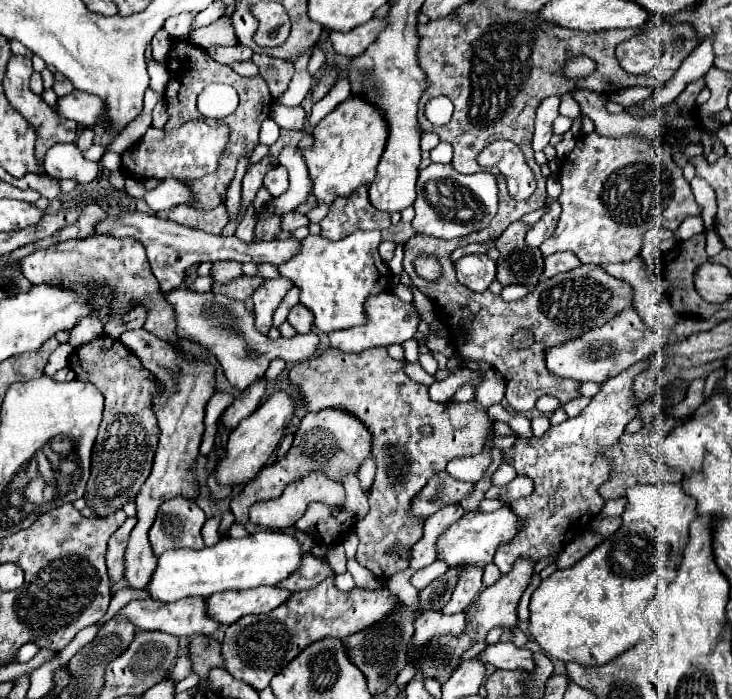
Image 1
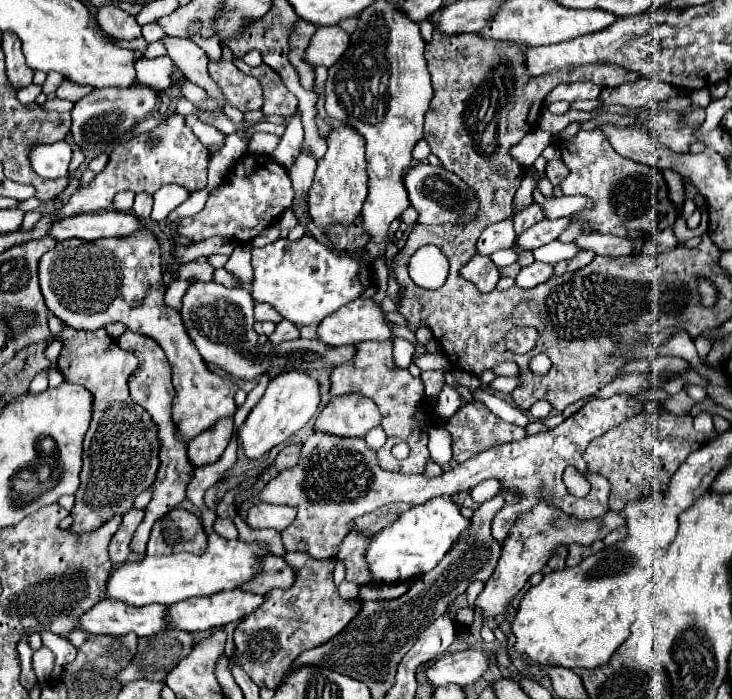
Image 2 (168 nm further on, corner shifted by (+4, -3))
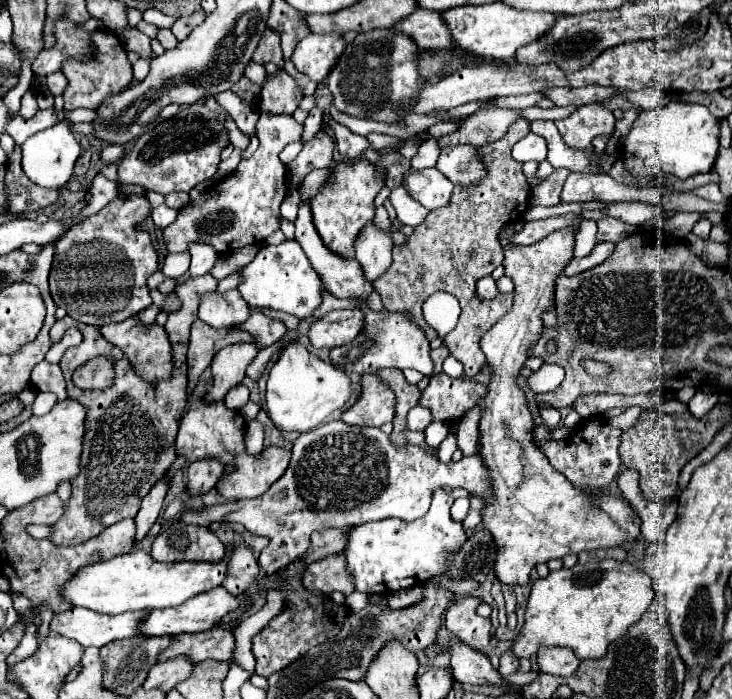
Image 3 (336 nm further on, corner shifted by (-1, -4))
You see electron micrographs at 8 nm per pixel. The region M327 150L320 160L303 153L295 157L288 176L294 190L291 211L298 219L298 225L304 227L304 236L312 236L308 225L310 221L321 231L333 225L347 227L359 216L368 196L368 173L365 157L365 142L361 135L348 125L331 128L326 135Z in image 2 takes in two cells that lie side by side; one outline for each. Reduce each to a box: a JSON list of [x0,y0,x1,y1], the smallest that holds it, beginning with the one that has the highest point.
[[309,125,368,231],[287,153,317,236]]

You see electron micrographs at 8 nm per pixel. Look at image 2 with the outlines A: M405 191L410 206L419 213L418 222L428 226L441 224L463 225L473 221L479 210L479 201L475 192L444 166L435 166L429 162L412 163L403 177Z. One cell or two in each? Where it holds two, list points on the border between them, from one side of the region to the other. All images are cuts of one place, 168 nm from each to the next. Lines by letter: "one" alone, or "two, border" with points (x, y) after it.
A: one

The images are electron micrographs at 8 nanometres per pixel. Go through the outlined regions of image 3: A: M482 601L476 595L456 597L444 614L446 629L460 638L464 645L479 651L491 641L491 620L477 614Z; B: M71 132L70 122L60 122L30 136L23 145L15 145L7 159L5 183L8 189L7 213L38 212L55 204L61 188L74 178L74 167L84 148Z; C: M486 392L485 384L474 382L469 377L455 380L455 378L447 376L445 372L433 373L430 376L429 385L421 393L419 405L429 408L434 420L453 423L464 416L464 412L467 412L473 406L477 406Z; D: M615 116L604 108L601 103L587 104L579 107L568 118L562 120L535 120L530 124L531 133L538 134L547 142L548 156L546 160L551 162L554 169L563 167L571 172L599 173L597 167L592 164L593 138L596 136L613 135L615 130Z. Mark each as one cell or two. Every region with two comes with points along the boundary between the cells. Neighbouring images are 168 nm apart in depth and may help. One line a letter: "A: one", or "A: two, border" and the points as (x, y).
A: one
B: two, border (21, 145), (20, 163), (22, 171), (41, 186), (61, 187)
C: one
D: two, border (555, 122), (554, 125), (558, 134), (567, 145), (575, 149), (591, 149)

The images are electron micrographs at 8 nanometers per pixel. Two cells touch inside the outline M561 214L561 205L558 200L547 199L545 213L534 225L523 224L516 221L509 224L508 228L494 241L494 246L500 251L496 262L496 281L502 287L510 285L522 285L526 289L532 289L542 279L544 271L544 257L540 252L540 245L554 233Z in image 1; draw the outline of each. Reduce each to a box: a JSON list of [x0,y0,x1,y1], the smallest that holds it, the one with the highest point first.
[[525,199,561,248],[494,221,544,289]]

